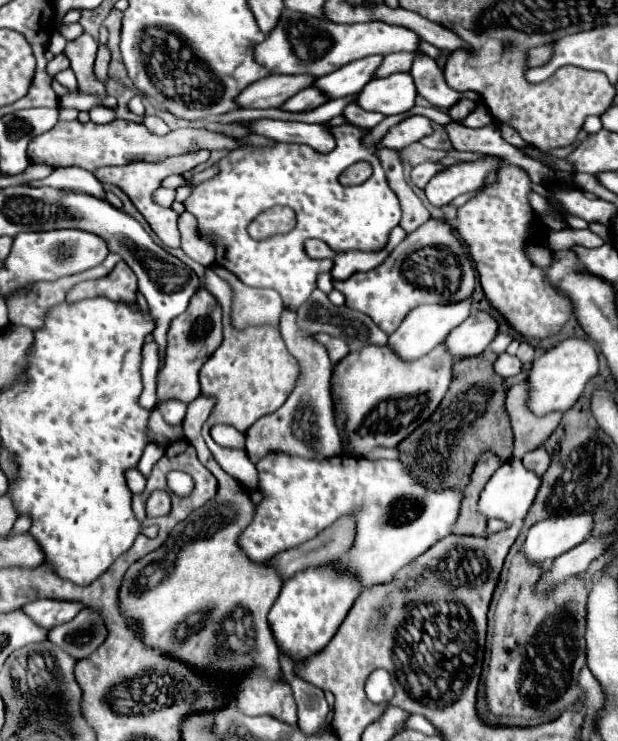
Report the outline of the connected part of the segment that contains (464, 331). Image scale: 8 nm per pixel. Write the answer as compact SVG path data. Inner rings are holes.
M479 311L469 315L459 327L455 327L447 335L445 343L453 359L465 359L481 355L495 335L497 335L497 321L491 315Z

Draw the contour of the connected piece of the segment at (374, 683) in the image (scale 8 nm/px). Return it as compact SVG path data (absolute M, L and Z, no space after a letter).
M377 669L367 677L365 693L373 703L389 703L395 695L395 687L391 675L385 669Z

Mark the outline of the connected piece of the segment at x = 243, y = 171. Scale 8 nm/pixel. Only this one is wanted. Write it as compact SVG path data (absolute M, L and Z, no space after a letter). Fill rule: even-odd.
M345 123L345 125L333 127L333 135L337 135L337 147L335 147L331 153L319 153L319 151L315 151L315 149L309 147L309 145L289 145L289 143L277 143L277 145L273 145L271 149L247 149L247 147L233 149L233 151L229 151L229 153L217 163L219 173L217 173L215 177L207 179L207 181L195 185L195 187L191 189L191 195L183 201L183 203L185 203L185 209L197 219L197 229L199 229L199 233L201 233L203 237L207 237L207 239L213 243L215 253L217 253L217 255L215 255L215 265L219 265L219 267L231 271L231 273L237 275L245 285L257 285L257 287L271 287L271 289L275 289L275 291L281 295L281 299L283 299L283 307L289 309L289 311L297 311L297 307L301 307L301 305L309 299L309 295L317 289L317 277L319 277L321 273L329 273L331 267L333 267L333 261L331 261L331 259L311 259L311 257L307 255L307 251L305 251L305 247L303 247L303 243L305 243L307 239L321 239L321 241L325 241L335 253L345 253L345 251L381 251L381 249L387 245L387 239L389 239L391 229L397 227L397 225L399 225L399 219L401 219L399 199L397 199L395 193L389 189L387 179L385 179L385 173L383 173L383 169L381 169L381 165L379 165L379 159L373 155L373 149L365 149L365 147L361 145L361 135L363 135L363 131L361 131L359 127L355 127L355 125ZM357 161L369 163L369 165L373 167L373 175L371 175L365 183L361 183L361 185L353 185L353 187L341 185L341 183L339 183L339 175L341 175L347 167L351 167L353 163L357 163ZM275 205L285 205L285 207L291 207L291 209L295 211L295 215L297 215L297 225L295 225L295 229L289 231L289 233L285 233L285 235L275 235L275 237L271 237L271 239L255 241L255 239L247 233L249 223L251 223L261 211L271 209L271 207L275 207Z

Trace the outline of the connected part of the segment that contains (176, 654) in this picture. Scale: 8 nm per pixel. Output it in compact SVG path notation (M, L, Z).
M197 397L195 401L191 401L187 405L183 429L185 429L187 441L197 449L199 461L217 477L217 481L219 481L217 495L209 503L205 503L201 509L193 511L185 521L177 523L177 527L171 531L167 541L157 551L151 551L149 555L141 557L139 561L135 561L127 569L125 579L119 587L119 611L121 611L121 615L125 615L127 625L131 627L135 637L145 647L161 649L167 657L173 657L185 665L191 665L191 661L209 661L213 657L213 653L217 649L221 649L221 641L217 639L217 631L221 629L221 621L227 615L231 615L235 609L245 609L247 615L253 617L255 655L263 657L263 673L267 679L279 681L279 679L283 679L281 663L279 663L279 649L277 649L277 643L275 643L273 633L269 629L267 613L269 613L271 605L275 603L283 581L271 565L249 561L235 543L239 533L249 525L255 507L253 507L249 495L243 491L241 483L221 469L221 465L213 459L213 453L209 451L207 443L203 441L201 425L209 417L211 407L213 407L213 399L209 399L209 397Z

